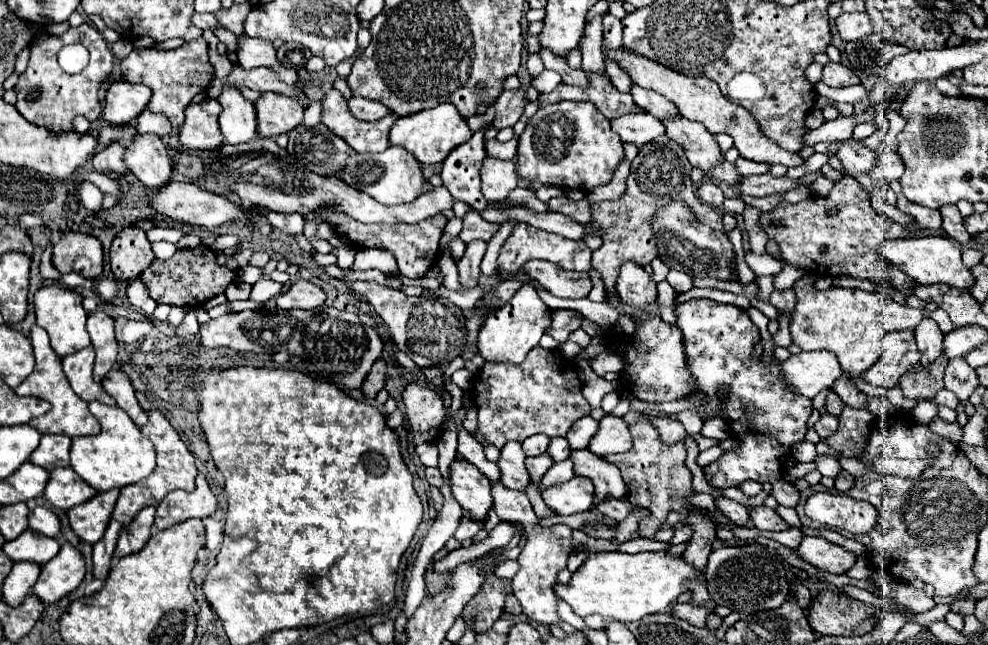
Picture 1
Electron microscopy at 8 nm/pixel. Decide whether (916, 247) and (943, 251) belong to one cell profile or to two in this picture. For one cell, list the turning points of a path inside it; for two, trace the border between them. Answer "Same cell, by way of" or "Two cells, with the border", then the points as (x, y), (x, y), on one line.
Same cell, by way of (929, 245)

